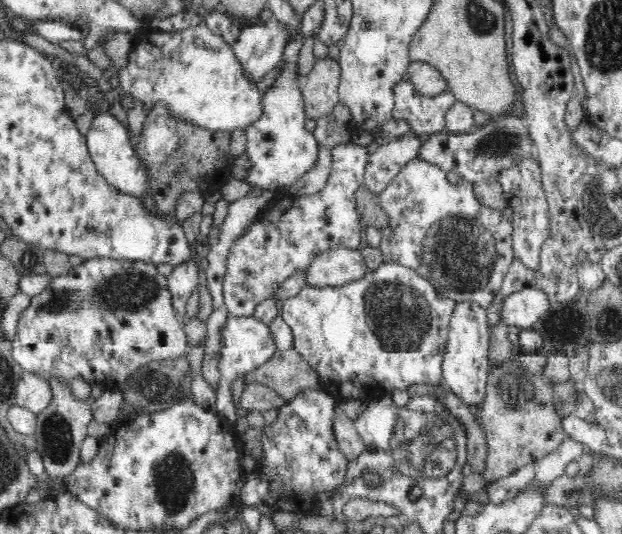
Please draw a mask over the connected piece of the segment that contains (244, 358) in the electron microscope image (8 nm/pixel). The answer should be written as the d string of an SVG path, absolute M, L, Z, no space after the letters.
M255 317L228 318L228 323L222 332L224 341L223 356L220 362L221 379L217 389L217 402L215 410L224 415L228 420L235 422L238 411L234 406L234 400L231 399L230 384L238 376L245 376L263 366L268 360L271 360L276 352L279 351L276 345L271 328L264 322Z

